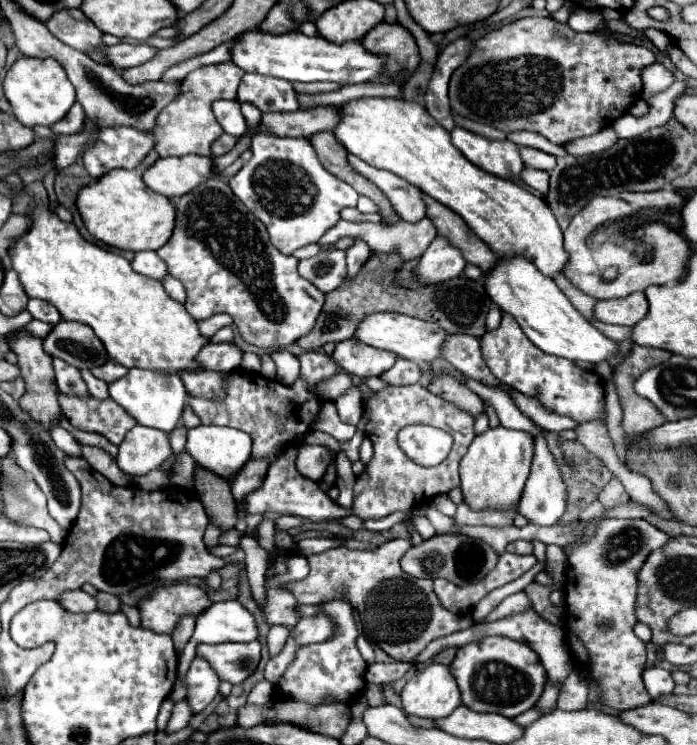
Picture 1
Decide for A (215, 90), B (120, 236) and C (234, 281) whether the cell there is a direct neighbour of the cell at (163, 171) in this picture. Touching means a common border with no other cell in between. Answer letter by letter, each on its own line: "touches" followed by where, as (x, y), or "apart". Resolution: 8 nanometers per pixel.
A: touches (186, 154)
B: touches (150, 187)
C: touches (194, 187)

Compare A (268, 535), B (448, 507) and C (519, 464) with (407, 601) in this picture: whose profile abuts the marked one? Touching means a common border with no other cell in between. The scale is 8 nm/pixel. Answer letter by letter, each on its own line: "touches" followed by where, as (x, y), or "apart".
A: apart
B: apart
C: apart

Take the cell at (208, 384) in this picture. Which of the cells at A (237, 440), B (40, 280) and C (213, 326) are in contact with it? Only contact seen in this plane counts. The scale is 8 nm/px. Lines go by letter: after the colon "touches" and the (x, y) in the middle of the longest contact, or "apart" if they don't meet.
A: apart
B: touches (188, 370)
C: apart

